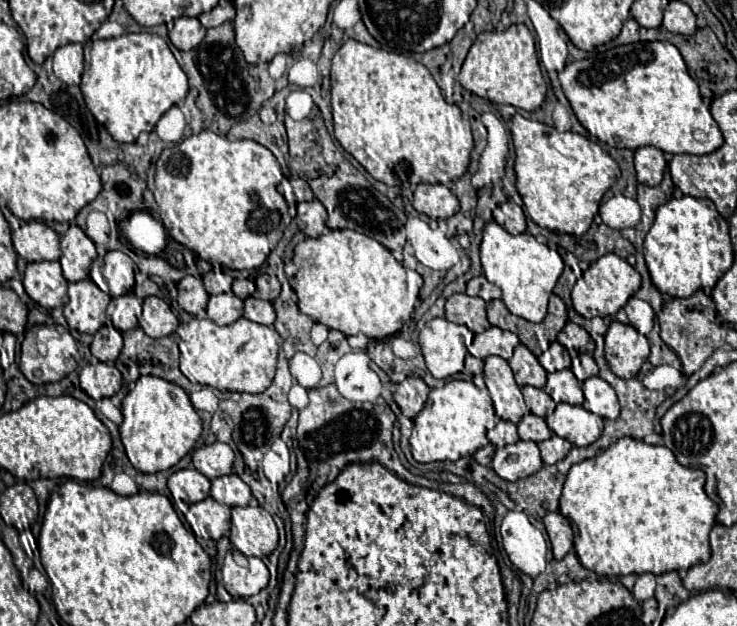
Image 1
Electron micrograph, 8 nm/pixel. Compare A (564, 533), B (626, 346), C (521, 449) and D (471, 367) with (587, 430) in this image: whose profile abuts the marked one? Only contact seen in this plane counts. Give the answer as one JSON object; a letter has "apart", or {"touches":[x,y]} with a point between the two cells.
{"A":"apart","B":"apart","C":"apart","D":"apart"}

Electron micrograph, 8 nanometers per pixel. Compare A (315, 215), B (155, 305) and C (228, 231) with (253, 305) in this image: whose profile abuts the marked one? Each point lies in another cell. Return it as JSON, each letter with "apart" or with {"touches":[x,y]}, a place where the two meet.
{"A":"apart","B":"apart","C":"apart"}

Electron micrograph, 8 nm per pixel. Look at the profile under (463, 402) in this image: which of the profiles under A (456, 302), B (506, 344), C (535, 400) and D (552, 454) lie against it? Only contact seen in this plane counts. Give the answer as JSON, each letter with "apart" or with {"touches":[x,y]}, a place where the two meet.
{"A":"apart","B":"apart","C":"apart","D":"apart"}

